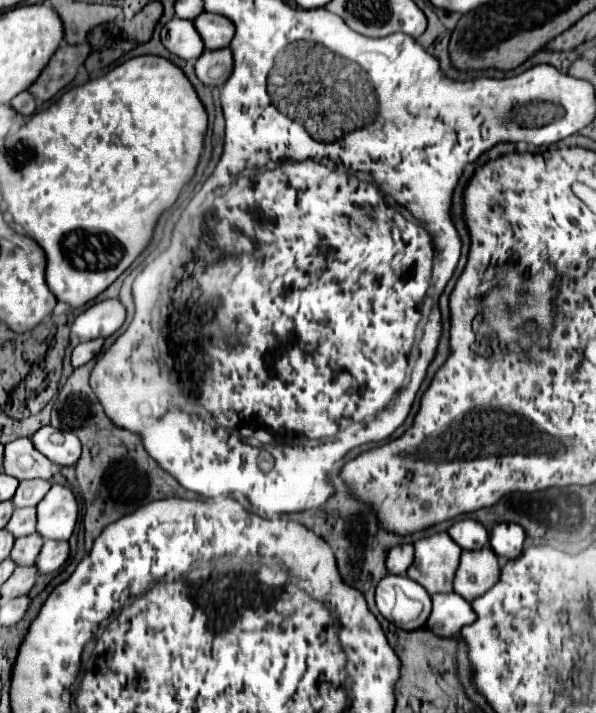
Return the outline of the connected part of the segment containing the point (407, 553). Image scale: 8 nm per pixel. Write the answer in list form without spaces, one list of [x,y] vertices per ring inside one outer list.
[[[401,544],[393,546],[387,552],[387,572],[391,574],[405,574],[409,564],[413,562],[413,544]]]

